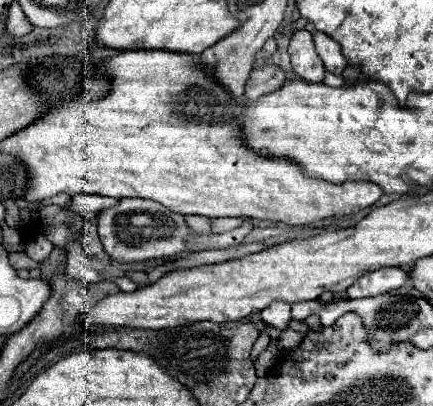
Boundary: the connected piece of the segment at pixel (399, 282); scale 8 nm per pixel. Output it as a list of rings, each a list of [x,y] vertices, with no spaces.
[[[376,269],[374,273],[366,273],[348,289],[348,299],[362,299],[362,297],[374,297],[382,293],[390,293],[392,289],[402,287],[408,281],[406,269]]]

